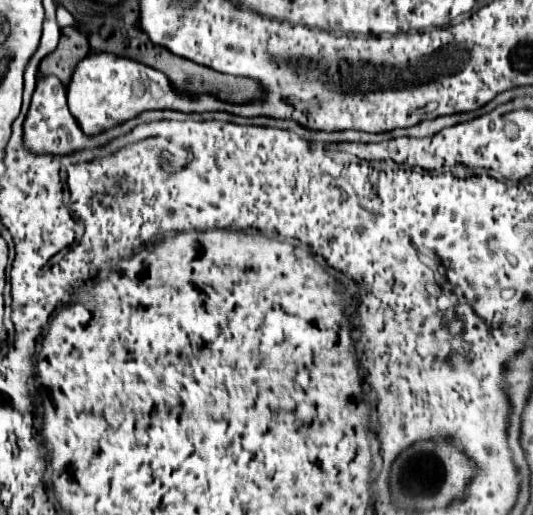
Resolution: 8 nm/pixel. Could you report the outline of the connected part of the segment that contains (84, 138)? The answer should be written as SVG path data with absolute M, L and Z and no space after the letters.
M41 75L37 79L37 87L35 87L31 107L29 107L29 117L25 119L23 129L25 129L25 145L37 153L63 155L63 153L71 153L75 149L99 147L99 145L105 145L107 141L113 139L113 135L109 135L107 131L99 133L99 135L85 135L83 133L83 129L77 125L75 117L67 109L65 85L61 81L57 81L57 77L53 77L53 75Z

